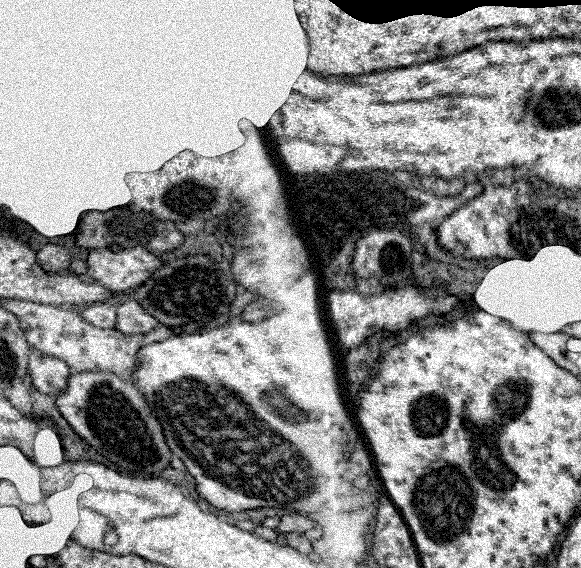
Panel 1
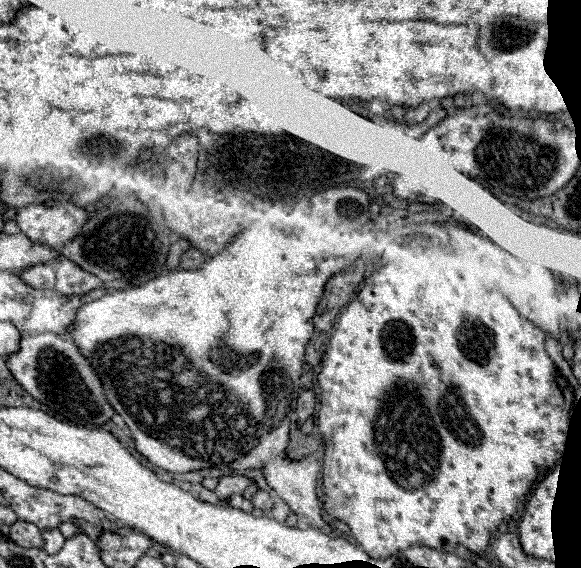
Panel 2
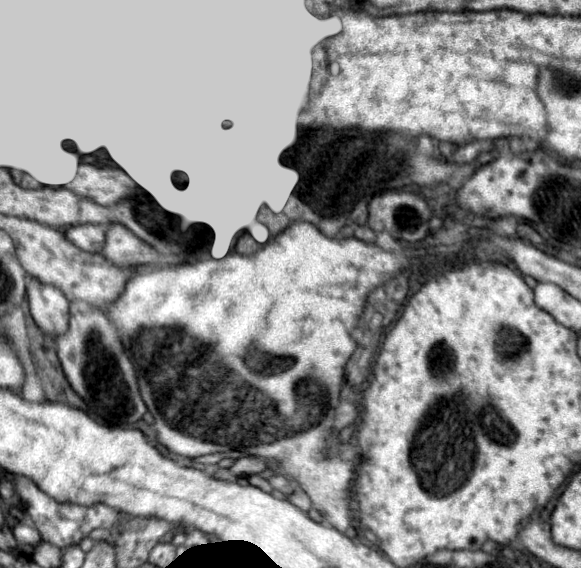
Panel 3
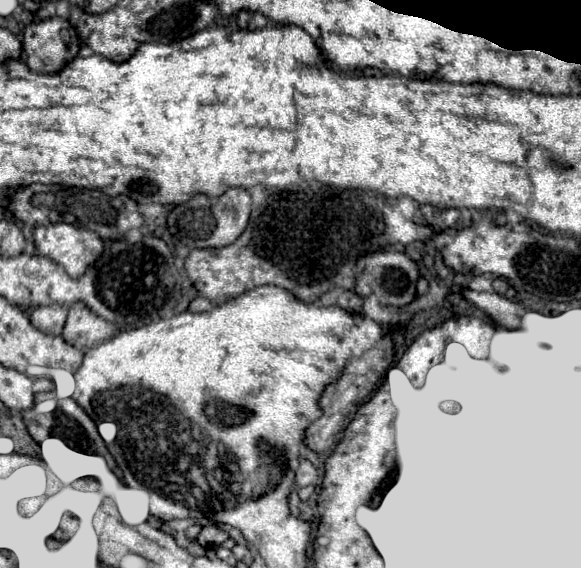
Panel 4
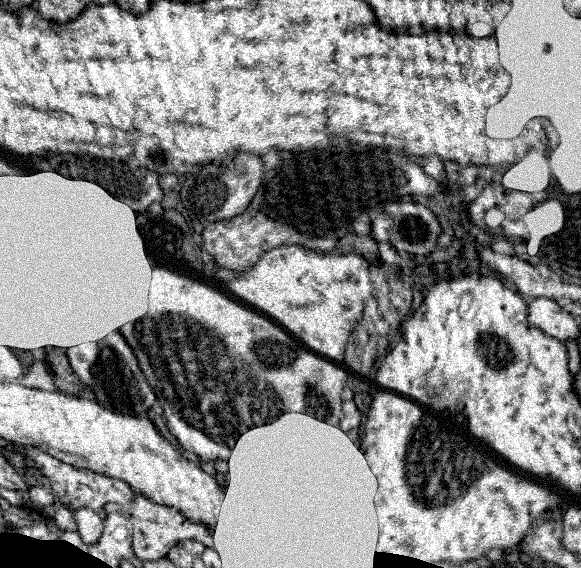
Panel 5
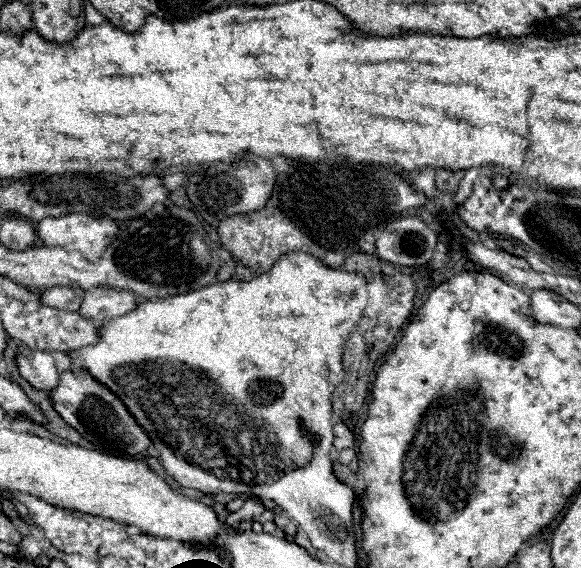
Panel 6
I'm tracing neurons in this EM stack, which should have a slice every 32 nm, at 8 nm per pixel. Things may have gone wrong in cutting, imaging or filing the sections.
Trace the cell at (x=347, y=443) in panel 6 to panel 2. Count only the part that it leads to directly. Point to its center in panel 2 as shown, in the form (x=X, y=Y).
(x=307, y=402)

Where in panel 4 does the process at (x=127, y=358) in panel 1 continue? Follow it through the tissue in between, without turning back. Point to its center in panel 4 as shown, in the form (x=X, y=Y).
(x=8, y=338)

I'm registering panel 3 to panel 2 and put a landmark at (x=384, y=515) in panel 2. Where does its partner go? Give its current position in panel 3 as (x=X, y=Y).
(x=414, y=525)

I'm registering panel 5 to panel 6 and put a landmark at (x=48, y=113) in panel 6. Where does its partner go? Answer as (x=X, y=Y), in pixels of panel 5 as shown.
(x=52, y=94)

